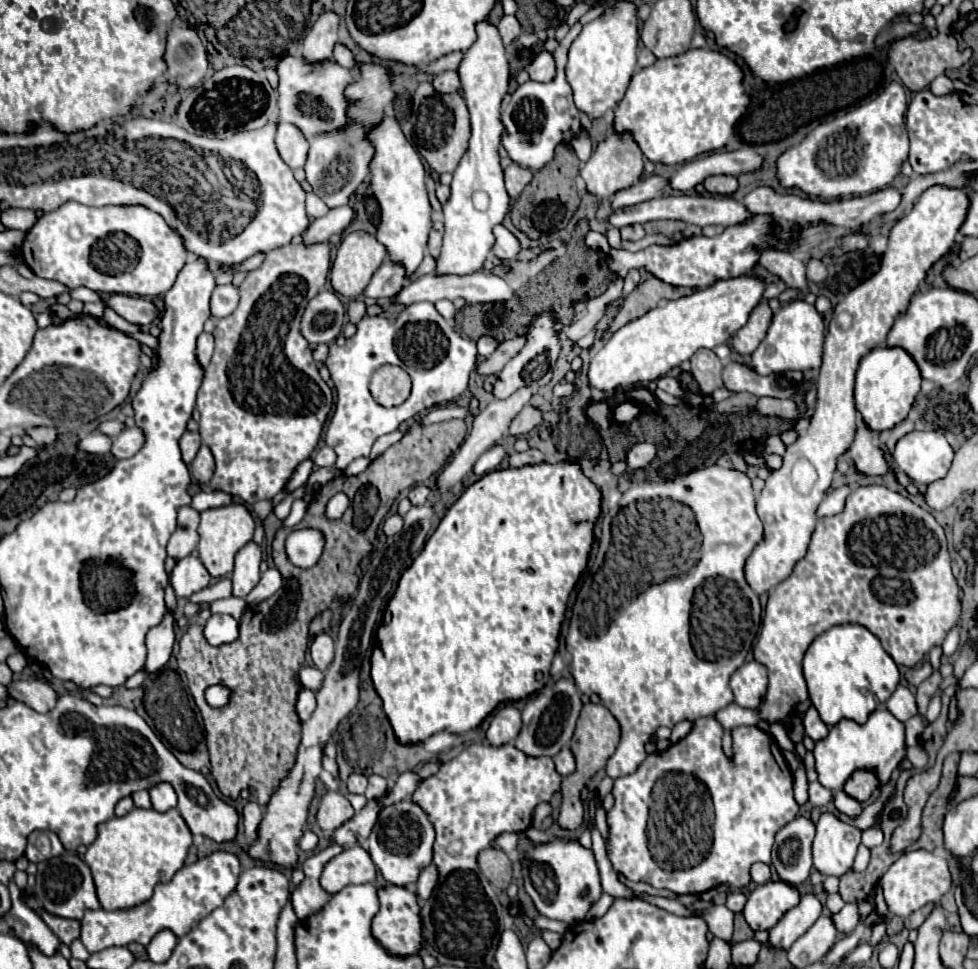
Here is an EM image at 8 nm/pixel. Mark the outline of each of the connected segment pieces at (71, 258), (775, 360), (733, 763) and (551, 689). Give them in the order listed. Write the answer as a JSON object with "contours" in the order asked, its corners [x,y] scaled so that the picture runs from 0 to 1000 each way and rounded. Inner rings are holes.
{"contours":[[[[67,208],[59,217],[43,221],[39,229],[27,239],[20,260],[35,283],[63,291],[72,299],[88,295],[100,303],[131,303],[145,308],[160,308],[174,299],[182,281],[196,264],[188,254],[188,246],[176,237],[164,221],[149,213],[125,211],[94,215],[80,208]]],[[[810,310],[808,314],[800,316],[798,322],[791,324],[783,349],[765,369],[765,380],[775,384],[777,388],[800,384],[800,382],[838,380],[840,353],[843,353],[843,332],[836,320],[822,310]]],[[[730,739],[714,741],[701,762],[687,768],[679,776],[663,778],[650,797],[628,805],[628,832],[620,838],[620,879],[628,898],[636,900],[646,910],[661,910],[669,916],[683,916],[689,923],[714,925],[734,912],[763,916],[767,912],[767,894],[771,890],[787,892],[787,877],[793,859],[816,840],[816,830],[810,819],[810,795],[802,784],[796,768],[781,753],[773,749],[751,751],[748,782],[744,782],[738,774],[738,757],[740,753],[730,743]],[[652,805],[667,805],[665,824],[658,824],[663,836],[654,836],[661,838],[658,850],[652,844]]],[[[575,700],[569,706],[554,710],[548,714],[538,731],[534,733],[534,753],[528,762],[528,770],[542,780],[566,780],[573,776],[575,770],[579,770],[587,757],[589,741],[593,737],[595,722],[593,722],[593,712],[587,708],[583,700]]]]}

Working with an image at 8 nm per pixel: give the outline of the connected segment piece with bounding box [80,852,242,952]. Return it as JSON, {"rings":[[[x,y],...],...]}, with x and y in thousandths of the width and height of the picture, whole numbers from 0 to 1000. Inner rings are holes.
{"rings":[[[217,879],[196,894],[184,896],[174,910],[162,912],[157,916],[157,925],[139,937],[117,941],[108,941],[104,937],[88,939],[86,947],[82,949],[82,970],[86,972],[90,982],[102,982],[106,978],[129,976],[133,972],[143,972],[145,976],[149,976],[149,972],[153,972],[153,968],[166,958],[174,958],[180,966],[188,966],[198,956],[202,956],[202,951],[209,949],[219,937],[227,935],[229,927],[239,918],[245,900],[247,896],[239,881]]]}

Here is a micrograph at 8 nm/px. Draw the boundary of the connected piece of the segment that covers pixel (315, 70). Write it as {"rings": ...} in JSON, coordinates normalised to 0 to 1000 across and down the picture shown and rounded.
{"rings":[[[290,56],[284,60],[284,122],[288,126],[297,126],[307,136],[317,140],[327,140],[333,136],[342,136],[356,130],[354,114],[358,109],[358,103],[352,99],[354,89],[364,85],[364,78],[360,72],[350,70],[339,60],[327,62],[327,64],[315,64],[309,58],[297,58]]]}

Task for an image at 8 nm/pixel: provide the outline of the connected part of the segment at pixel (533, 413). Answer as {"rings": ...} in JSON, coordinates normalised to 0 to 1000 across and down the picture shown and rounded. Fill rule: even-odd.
{"rings":[[[538,417],[534,421],[534,425],[526,431],[526,436],[521,438],[521,448],[524,450],[536,450],[540,448],[544,442],[548,442],[554,436],[554,425],[550,421],[546,421],[544,417]]]}

